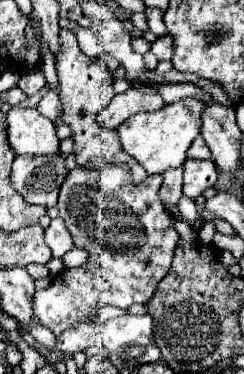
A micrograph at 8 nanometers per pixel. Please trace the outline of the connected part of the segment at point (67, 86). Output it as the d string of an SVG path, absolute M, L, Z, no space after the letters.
M68 29L60 31L60 41L62 41L62 51L58 53L58 79L60 79L60 101L62 101L62 121L72 129L72 139L74 139L74 155L78 167L84 169L104 169L106 165L112 163L122 163L130 167L130 175L134 183L142 183L148 175L146 171L132 159L122 153L122 145L118 145L118 133L102 129L96 121L98 113L110 103L110 99L116 95L112 89L112 73L106 69L102 59L90 59L86 57L76 41L76 35Z

